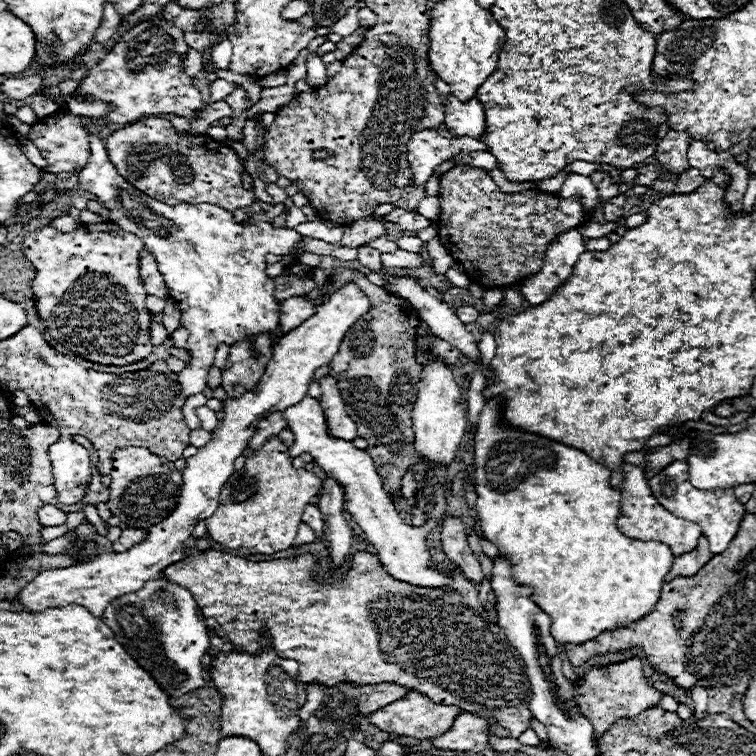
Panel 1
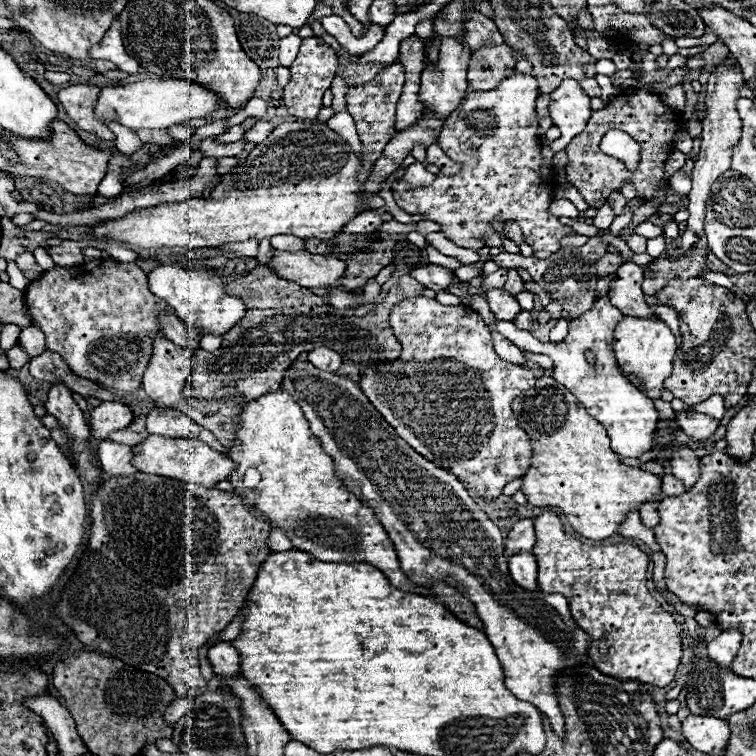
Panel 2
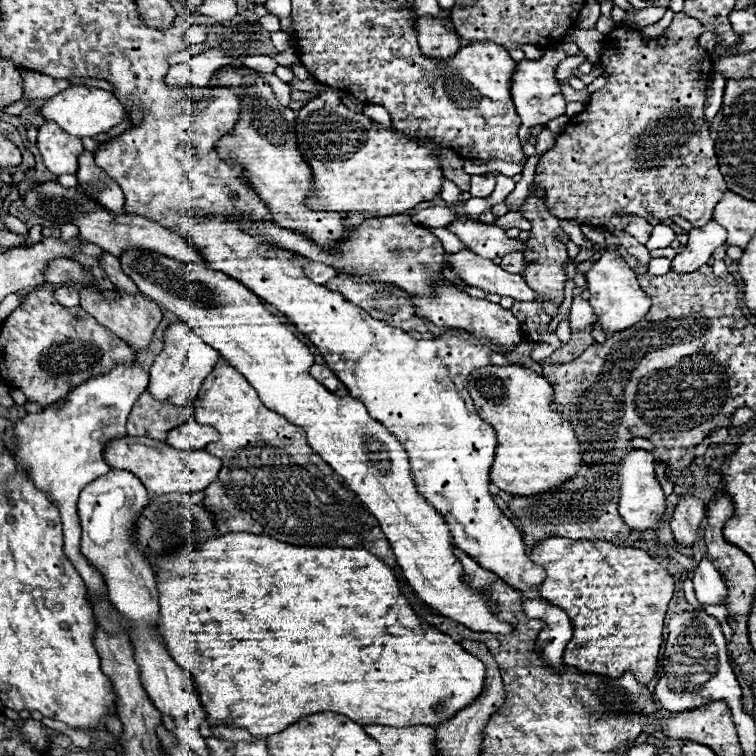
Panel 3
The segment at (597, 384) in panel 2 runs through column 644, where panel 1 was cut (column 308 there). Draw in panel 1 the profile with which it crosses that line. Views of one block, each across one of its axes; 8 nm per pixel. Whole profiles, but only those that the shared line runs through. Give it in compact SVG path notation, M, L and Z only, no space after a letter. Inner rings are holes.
M306 396L300 400L300 404L284 410L284 418L288 420L288 430L294 432L294 444L288 448L288 456L296 458L304 452L308 452L316 464L326 472L326 476L334 478L344 486L344 508L354 518L354 522L364 530L368 542L374 546L384 570L394 576L396 580L408 582L412 586L424 586L424 588L446 588L452 578L444 576L432 562L432 554L426 546L426 538L442 520L445 513L447 485L437 481L431 487L433 489L434 509L431 517L426 521L426 526L414 528L402 522L392 498L382 488L382 482L374 470L372 458L366 454L366 450L354 448L346 440L330 438L326 418L322 414L322 406L316 398Z

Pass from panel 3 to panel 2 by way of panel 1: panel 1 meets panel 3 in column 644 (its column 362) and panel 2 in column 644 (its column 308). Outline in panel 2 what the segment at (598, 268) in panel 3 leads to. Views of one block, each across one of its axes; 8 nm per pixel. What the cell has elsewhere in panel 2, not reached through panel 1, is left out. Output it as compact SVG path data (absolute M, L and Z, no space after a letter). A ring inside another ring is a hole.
M622 316L614 330L614 352L616 352L616 362L622 370L628 370L636 374L642 384L648 390L650 398L660 398L664 386L662 382L666 376L672 372L672 360L676 354L676 338L670 332L670 328L664 324L664 320L656 318L636 318L636 316Z

